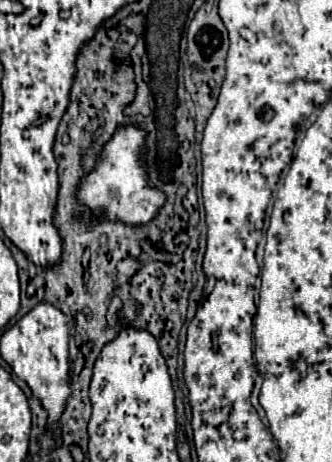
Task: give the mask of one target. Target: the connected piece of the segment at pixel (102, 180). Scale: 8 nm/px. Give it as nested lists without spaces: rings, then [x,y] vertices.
[[[133,126],[119,128],[117,136],[103,148],[101,160],[97,168],[89,172],[89,180],[81,184],[81,200],[93,208],[93,212],[103,210],[105,218],[121,220],[125,224],[147,224],[157,210],[165,202],[165,194],[157,192],[155,188],[147,188],[149,182],[145,180],[145,168],[139,164],[139,152],[143,150],[145,134]]]

